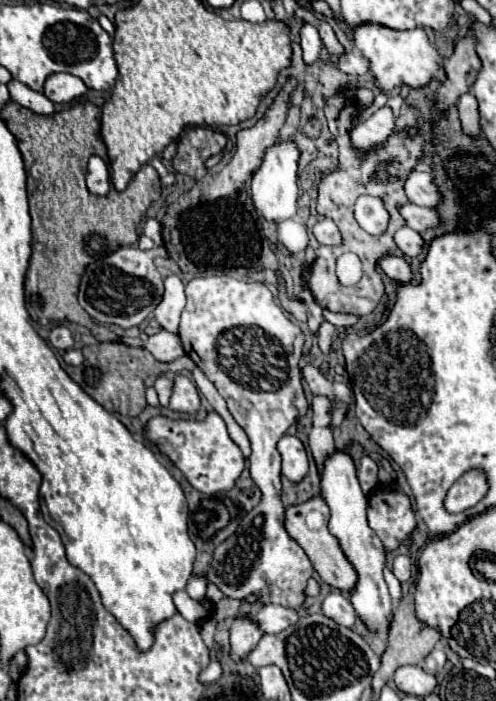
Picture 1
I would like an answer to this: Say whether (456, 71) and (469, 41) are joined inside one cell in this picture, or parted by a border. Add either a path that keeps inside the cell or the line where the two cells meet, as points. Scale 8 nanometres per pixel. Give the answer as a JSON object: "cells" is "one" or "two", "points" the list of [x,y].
{"cells":"one","points":[[460,56]]}

